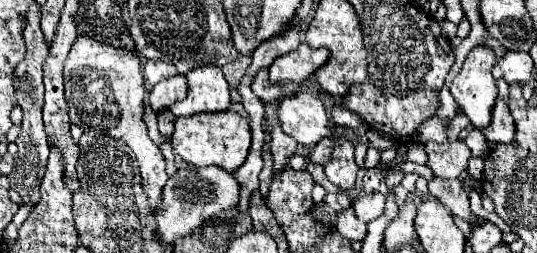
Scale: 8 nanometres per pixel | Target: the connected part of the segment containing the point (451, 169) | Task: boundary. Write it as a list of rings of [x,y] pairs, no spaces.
[[[446,140],[442,144],[424,142],[424,150],[428,154],[426,166],[438,178],[458,178],[468,168],[470,148],[464,140]]]

